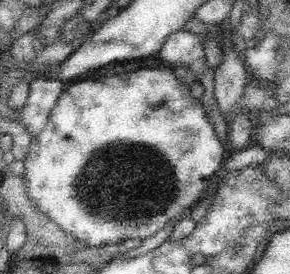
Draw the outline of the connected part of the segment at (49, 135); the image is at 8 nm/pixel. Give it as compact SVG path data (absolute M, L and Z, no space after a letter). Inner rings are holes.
M170 66L140 68L136 71L118 72L110 74L98 80L82 80L78 84L68 86L59 96L57 104L51 111L48 125L42 128L42 132L32 136L30 148L24 158L23 179L26 183L28 197L32 203L40 208L40 211L48 215L48 218L57 224L64 232L67 232L78 244L86 247L102 247L103 245L115 245L128 240L128 238L145 239L154 236L170 219L178 220L178 216L191 210L200 197L206 192L209 179L222 171L222 142L216 137L214 127L208 122L208 116L200 100L192 96L190 86L178 79ZM128 140L132 144L146 144L150 150L128 150Z

